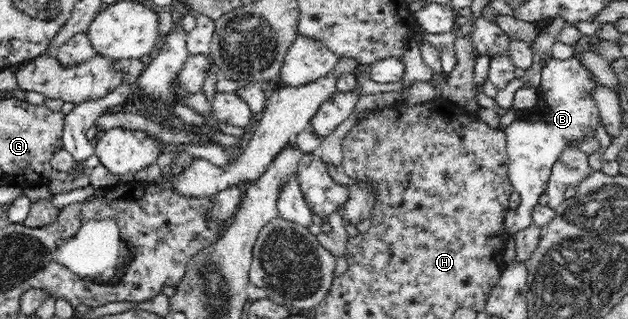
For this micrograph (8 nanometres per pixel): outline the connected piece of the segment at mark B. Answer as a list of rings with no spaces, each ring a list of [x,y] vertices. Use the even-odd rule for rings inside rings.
[[[578,52],[569,59],[551,57],[542,67],[536,105],[529,109],[538,118],[530,120],[519,116],[504,130],[509,156],[508,178],[522,200],[522,204],[517,209],[510,209],[505,217],[505,228],[511,237],[533,224],[532,207],[539,204],[539,197],[546,193],[553,165],[563,149],[577,148],[587,139],[595,139],[599,127],[603,125],[597,100],[593,98],[597,87],[599,83],[593,71],[583,63]]]

